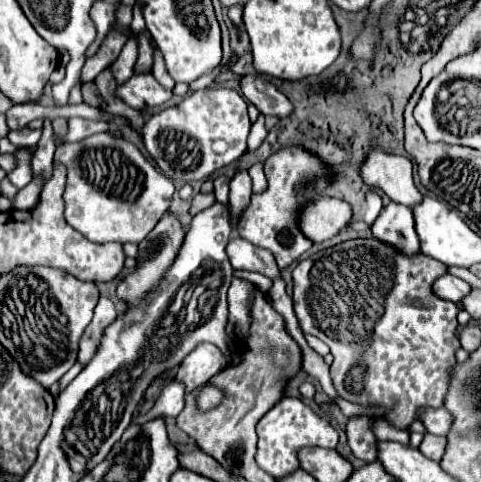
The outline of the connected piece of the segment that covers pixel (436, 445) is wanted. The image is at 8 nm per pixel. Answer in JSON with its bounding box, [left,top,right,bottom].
[418,433,446,461]

